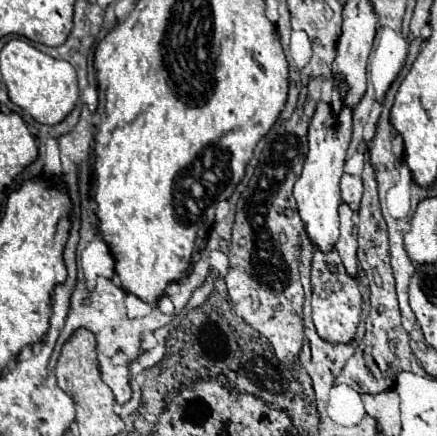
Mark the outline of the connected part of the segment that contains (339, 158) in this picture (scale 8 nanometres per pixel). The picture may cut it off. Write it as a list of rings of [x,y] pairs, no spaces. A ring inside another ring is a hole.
[[[320,103],[308,131],[308,155],[300,179],[294,185],[294,199],[298,203],[298,215],[304,223],[306,235],[316,249],[330,253],[338,241],[338,207],[340,199],[340,177],[346,159],[346,149],[352,137],[352,111],[342,109],[338,117],[332,115],[328,103]]]

